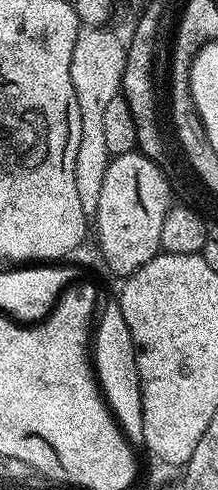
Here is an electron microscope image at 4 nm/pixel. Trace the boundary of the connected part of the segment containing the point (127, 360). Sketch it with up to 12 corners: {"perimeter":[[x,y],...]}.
{"perimeter":[[119,301],[101,307],[92,359],[129,443],[144,438],[136,349]]}

